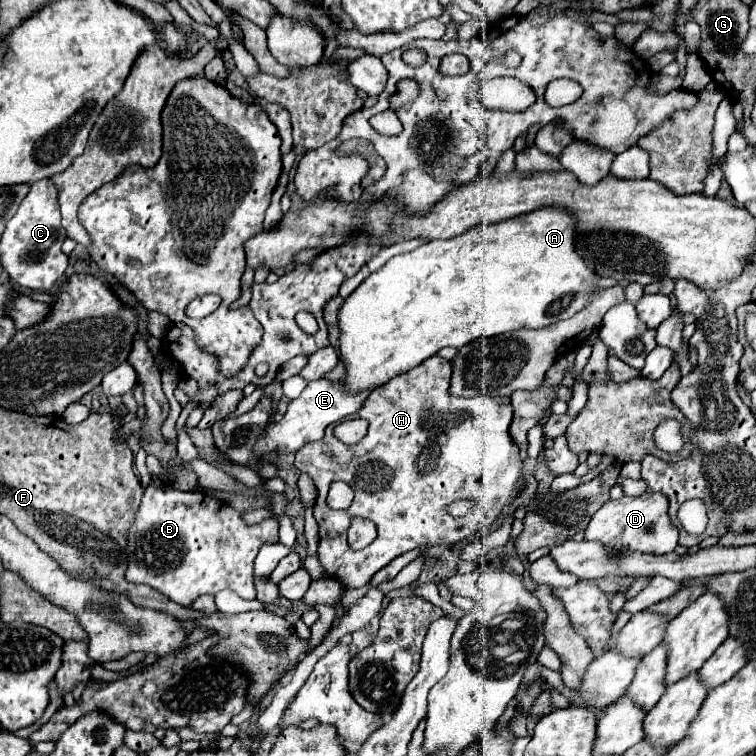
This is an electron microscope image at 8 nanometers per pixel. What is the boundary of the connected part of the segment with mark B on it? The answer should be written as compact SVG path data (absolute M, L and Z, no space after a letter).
M147 486L145 496L141 500L141 508L131 526L127 546L129 568L125 572L125 578L135 584L147 584L183 606L193 604L197 596L203 594L215 596L221 590L233 590L245 600L255 600L257 592L253 582L253 560L261 546L277 542L279 542L279 522L273 518L247 526L235 508L231 508L229 504L219 504L219 500L211 494L177 492L177 490L163 492L153 486Z

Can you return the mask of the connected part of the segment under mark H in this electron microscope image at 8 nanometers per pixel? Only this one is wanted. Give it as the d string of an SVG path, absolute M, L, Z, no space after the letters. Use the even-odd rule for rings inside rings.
M437 354L427 358L423 364L419 364L417 368L401 374L401 376L395 376L389 380L389 384L383 384L379 388L375 388L369 398L365 400L365 404L361 406L361 410L357 414L353 414L351 418L365 418L369 422L369 432L363 440L359 440L357 444L349 446L349 444L343 444L341 440L337 440L337 436L333 434L333 428L337 424L329 424L325 428L325 436L323 440L317 440L317 442L309 442L305 444L299 452L297 452L297 458L295 458L295 466L301 470L301 472L307 472L313 480L315 480L315 486L317 486L317 500L315 500L315 508L313 508L313 514L315 514L315 520L319 524L319 546L317 546L317 558L321 562L321 566L325 568L327 576L329 578L335 578L339 580L339 584L343 586L345 592L349 590L355 590L355 588L363 588L371 582L371 578L381 570L385 568L391 560L395 560L397 556L417 548L419 544L429 544L429 546L437 546L437 544L449 544L449 542L459 542L459 540L467 540L471 536L475 536L481 528L489 528L501 514L503 514L503 508L509 506L517 494L519 494L519 488L523 484L523 460L519 458L519 450L517 450L517 444L513 442L513 438L509 438L509 422L513 418L513 410L511 410L511 400L509 398L491 398L491 396L475 396L475 398L455 398L449 394L449 378L451 378L451 364L443 358L439 358ZM335 480L343 480L347 482L353 492L355 492L355 498L351 502L351 506L347 510L333 510L327 506L327 490L329 490L329 484L335 482ZM457 500L471 500L473 502L473 508L469 510L467 516L463 518L453 518L449 512L447 512L447 506L451 506L453 502ZM351 518L367 518L371 522L375 522L377 526L377 532L379 532L379 542L371 542L367 548L363 550L353 550L347 542L347 530L351 526Z

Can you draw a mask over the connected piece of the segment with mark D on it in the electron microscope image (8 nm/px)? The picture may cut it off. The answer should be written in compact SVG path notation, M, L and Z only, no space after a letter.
M663 494L623 496L619 500L605 502L591 518L585 540L599 540L607 548L617 550L641 550L645 554L669 554L677 548L679 530L671 524L667 514L667 498Z

